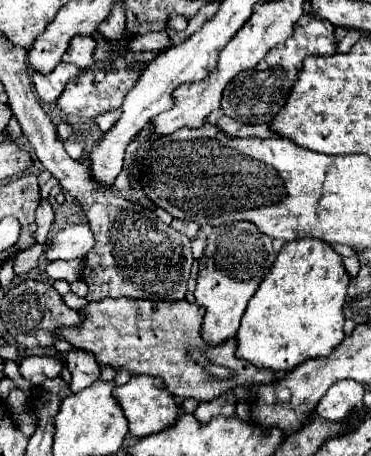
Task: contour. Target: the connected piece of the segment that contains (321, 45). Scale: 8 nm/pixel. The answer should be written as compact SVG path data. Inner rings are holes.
M301 16L295 32L291 38L287 38L287 42L271 48L267 52L267 56L251 70L245 70L241 74L237 74L225 88L223 92L223 112L235 120L241 120L243 124L269 124L287 104L287 98L291 94L293 84L297 82L299 70L303 68L303 60L307 56L329 56L335 54L337 50L337 42L335 40L335 30L329 24L327 26L327 34L323 34L321 38L317 38L317 34L323 34L321 30L317 30L317 20L315 16Z

